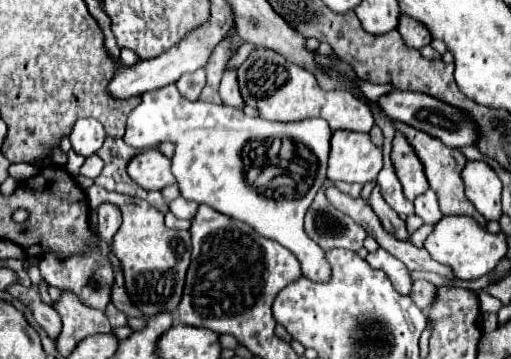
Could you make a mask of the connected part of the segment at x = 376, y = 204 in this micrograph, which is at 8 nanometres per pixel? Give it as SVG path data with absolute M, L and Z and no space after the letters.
M375 186L371 198L369 198L369 204L373 208L373 212L379 216L381 224L385 226L385 230L389 230L389 234L393 234L395 238L401 238L403 242L409 240L409 232L407 232L407 226L405 226L405 220L401 220L395 210L391 210L391 206L387 206L387 202L383 200L383 196L379 194L379 188Z

